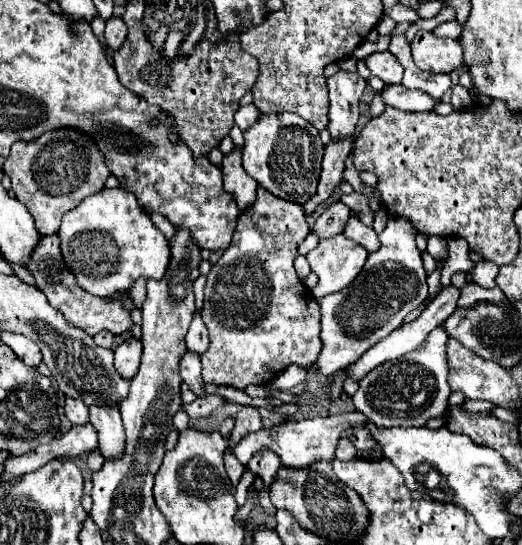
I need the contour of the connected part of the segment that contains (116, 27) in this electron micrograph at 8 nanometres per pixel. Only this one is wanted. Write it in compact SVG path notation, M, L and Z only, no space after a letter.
M110 18L110 20L106 22L106 32L104 32L104 36L106 36L108 46L110 46L114 52L122 46L122 42L126 40L126 34L128 34L128 28L126 28L126 24L124 24L122 18Z

